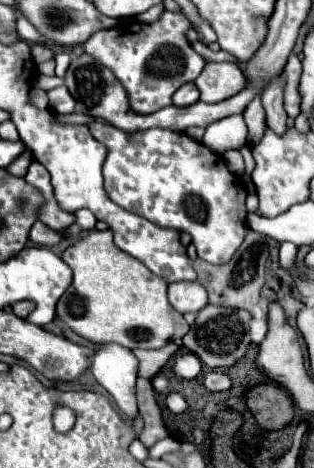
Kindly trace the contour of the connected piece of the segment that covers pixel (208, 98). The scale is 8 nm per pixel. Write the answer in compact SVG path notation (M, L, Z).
M205 59L205 69L195 81L203 103L217 103L235 93L245 85L243 71L233 63L215 63Z

